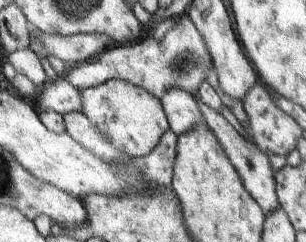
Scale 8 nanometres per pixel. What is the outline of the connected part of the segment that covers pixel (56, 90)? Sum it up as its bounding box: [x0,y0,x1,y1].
[38,76,84,116]

